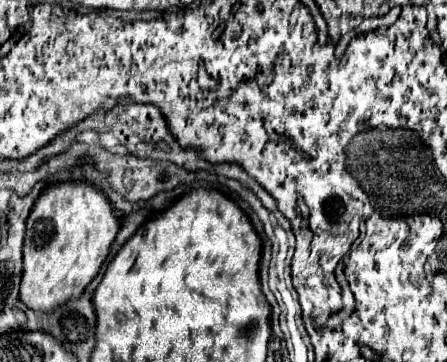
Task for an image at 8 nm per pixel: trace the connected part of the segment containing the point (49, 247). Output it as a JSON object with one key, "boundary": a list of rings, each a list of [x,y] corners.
{"boundary":[[[64,182],[48,186],[34,204],[34,210],[28,216],[28,230],[24,238],[24,268],[22,268],[22,284],[20,284],[20,300],[34,312],[52,312],[58,306],[66,304],[70,298],[78,298],[84,288],[96,278],[100,272],[110,244],[114,242],[120,220],[114,214],[110,200],[88,182]]]}

